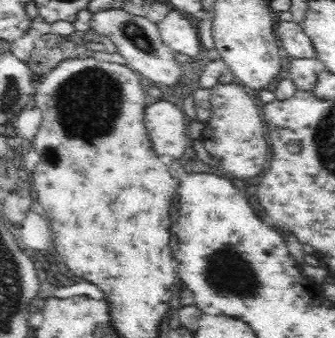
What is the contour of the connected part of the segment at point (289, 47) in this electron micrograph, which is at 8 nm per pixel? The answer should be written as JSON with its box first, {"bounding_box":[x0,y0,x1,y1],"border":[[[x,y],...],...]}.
{"bounding_box":[273,19,313,59],"border":[[[277,19],[273,31],[280,42],[280,47],[286,50],[290,58],[310,59],[313,57],[311,40],[307,38],[300,23]]]}

